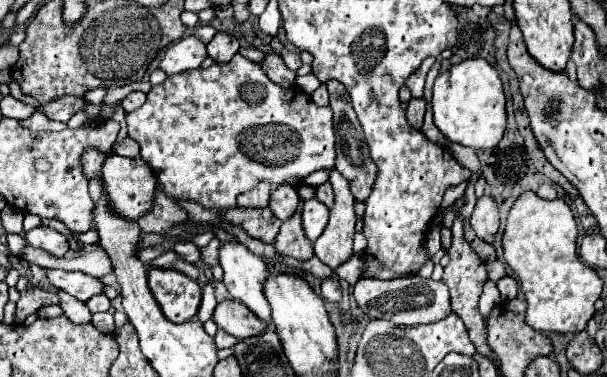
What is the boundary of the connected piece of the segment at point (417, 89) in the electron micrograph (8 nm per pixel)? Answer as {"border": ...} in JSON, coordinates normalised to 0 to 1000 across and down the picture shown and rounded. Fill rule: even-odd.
{"border":[[[703,154],[694,164],[694,175],[684,186],[684,196],[677,196],[671,212],[667,212],[667,228],[677,239],[680,255],[697,255],[697,223],[700,223],[700,202],[710,180],[710,170],[717,164],[717,154]]]}

